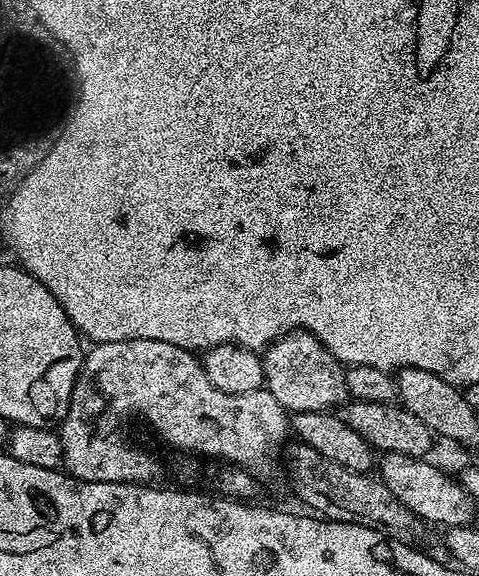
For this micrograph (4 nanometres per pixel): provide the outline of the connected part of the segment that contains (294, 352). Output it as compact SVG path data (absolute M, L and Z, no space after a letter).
M295 331L283 333L266 346L261 354L264 367L264 388L291 414L304 411L333 410L347 400L346 369L310 333Z

